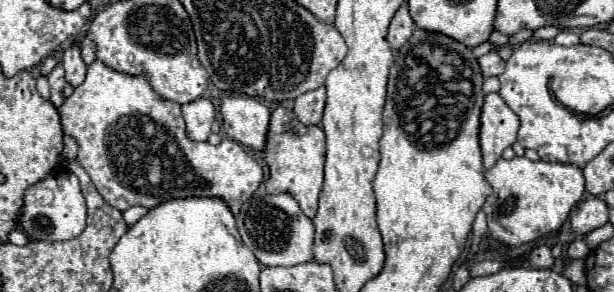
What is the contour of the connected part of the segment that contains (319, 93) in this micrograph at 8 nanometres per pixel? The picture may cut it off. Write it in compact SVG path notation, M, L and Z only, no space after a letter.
M318 87L314 91L300 95L294 101L294 113L304 125L318 125L322 121L324 103L326 103L326 89Z

